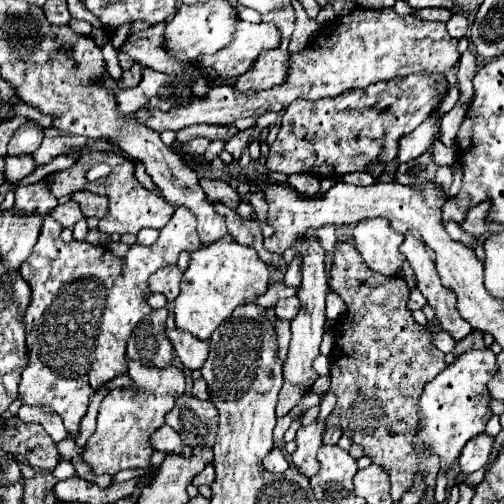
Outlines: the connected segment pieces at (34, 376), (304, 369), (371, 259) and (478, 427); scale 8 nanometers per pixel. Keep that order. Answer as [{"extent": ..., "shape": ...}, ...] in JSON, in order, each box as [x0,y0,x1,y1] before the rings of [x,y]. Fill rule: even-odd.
[{"extent":[19,208,201,438],"shape":[[[175,208],[171,220],[165,228],[159,230],[159,238],[151,246],[129,246],[125,262],[119,260],[113,252],[103,246],[91,246],[87,242],[73,240],[65,244],[61,238],[61,226],[51,216],[45,216],[43,230],[39,234],[37,244],[33,246],[29,258],[21,264],[19,274],[31,286],[31,304],[25,312],[27,324],[27,348],[29,348],[29,364],[23,370],[23,378],[19,384],[19,398],[29,406],[49,406],[53,408],[65,428],[71,432],[69,438],[77,438],[79,422],[85,416],[93,392],[113,380],[119,374],[127,372],[127,356],[125,344],[131,336],[133,328],[149,316],[153,310],[145,302],[151,294],[147,288],[147,278],[163,266],[177,264],[181,252],[195,252],[201,248],[197,236],[197,220],[189,208]]]},{"extent":[283,236,327,388],"shape":[[[307,236],[297,248],[289,248],[283,254],[283,260],[287,264],[291,264],[297,256],[301,256],[301,288],[297,292],[297,298],[301,300],[303,308],[301,312],[291,320],[291,346],[289,346],[289,354],[285,360],[285,380],[299,386],[299,388],[307,388],[311,386],[319,374],[313,370],[313,360],[319,356],[319,346],[323,340],[323,324],[327,320],[325,316],[325,296],[327,296],[327,274],[325,274],[325,250],[319,244],[317,236]]]},{"extent":[353,220,405,276],"shape":[[[361,220],[353,230],[353,238],[357,252],[363,256],[373,272],[381,272],[383,276],[395,276],[403,266],[405,258],[401,256],[399,246],[405,236],[397,234],[391,228],[389,220]]]},{"extent":[415,350,497,466],"shape":[[[485,350],[465,352],[465,356],[455,358],[435,380],[431,380],[421,394],[421,422],[417,434],[415,450],[431,450],[449,466],[457,462],[463,446],[477,434],[485,432],[489,418],[493,416],[489,402],[491,396],[487,392],[487,382],[495,376],[497,362],[495,354]]]}]

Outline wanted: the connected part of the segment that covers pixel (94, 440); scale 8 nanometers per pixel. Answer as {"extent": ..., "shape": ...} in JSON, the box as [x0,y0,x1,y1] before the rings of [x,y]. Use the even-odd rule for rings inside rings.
{"extent":[83,360,185,476],"shape":[[[129,360],[127,374],[133,380],[135,390],[115,388],[103,398],[97,416],[97,430],[83,448],[83,460],[95,474],[115,476],[129,468],[149,468],[149,458],[153,454],[149,436],[165,424],[165,414],[185,390],[185,374],[177,366],[153,368],[137,360]]]}

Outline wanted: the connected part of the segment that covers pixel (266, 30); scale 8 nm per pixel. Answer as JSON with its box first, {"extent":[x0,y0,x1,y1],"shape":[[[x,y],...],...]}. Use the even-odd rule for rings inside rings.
{"extent":[199,22,281,80],"shape":[[[241,22],[237,24],[237,36],[225,48],[221,48],[221,52],[213,56],[201,56],[199,64],[219,72],[223,80],[237,78],[251,68],[253,60],[261,52],[269,48],[277,48],[281,40],[279,34],[281,32],[277,32],[273,24]]]}

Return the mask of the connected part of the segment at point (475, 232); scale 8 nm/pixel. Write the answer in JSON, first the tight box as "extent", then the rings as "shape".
{"extent":[461,202,493,238],"shape":[[[481,202],[481,204],[473,206],[473,208],[467,212],[467,216],[465,216],[463,224],[461,224],[461,230],[467,232],[467,234],[471,234],[473,238],[483,238],[483,236],[491,234],[491,224],[493,224],[493,222],[487,220],[489,208],[491,208],[489,202]]]}

